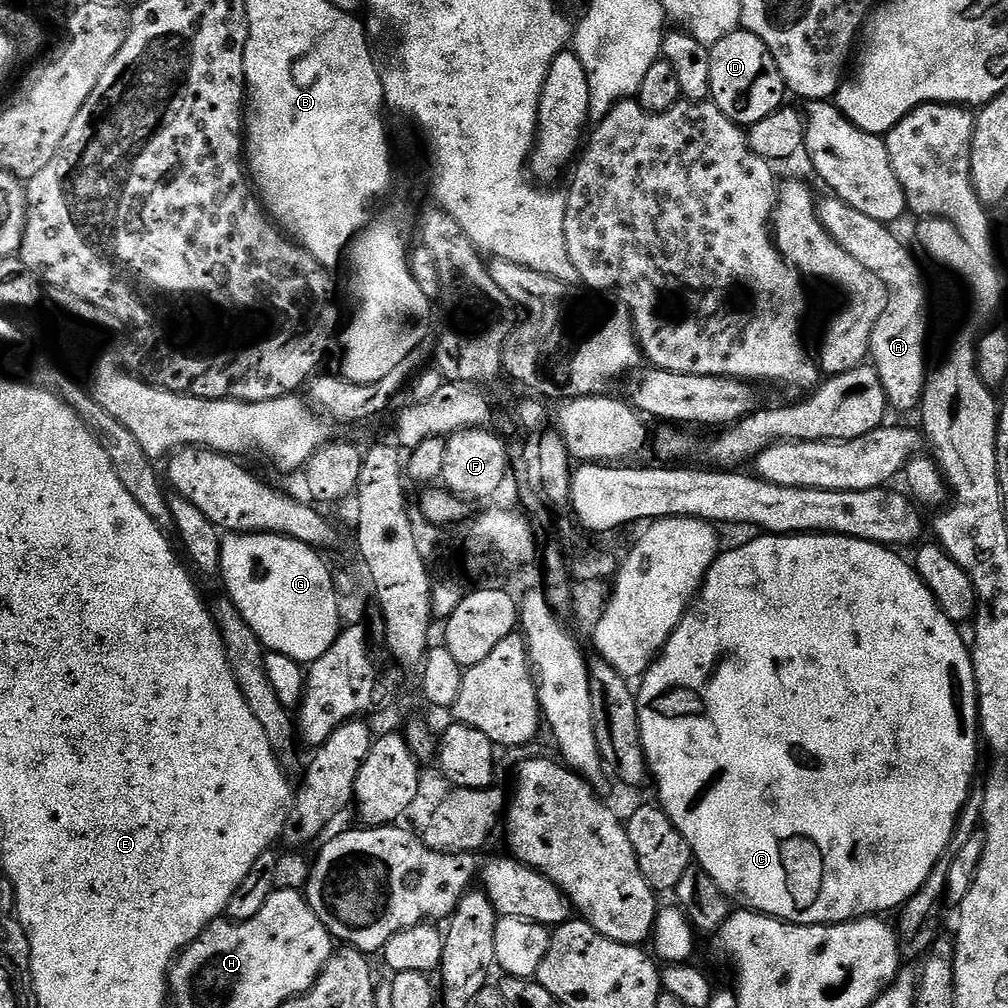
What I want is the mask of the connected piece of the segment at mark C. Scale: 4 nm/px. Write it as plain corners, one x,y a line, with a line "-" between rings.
760,534
760,535
757,535
757,537
758,537
758,538
757,538
757,540
752,540
752,541
750,541
750,542
749,542
749,544
740,544
740,545
738,545
738,546
737,546
737,548
732,548
732,549
730,549
730,550
729,550
729,552
724,552
724,551
721,551
721,552
720,552
720,553
719,553
719,555
717,555
717,557
716,557
716,560
715,560
715,561
714,561
714,562
713,562
713,563
712,563
712,565
711,565
711,566
710,566
710,570
709,570
709,571
708,571
708,572
707,572
707,574
706,574
706,575
705,575
705,576
704,576
704,582
703,582
703,584
701,584
701,585
700,585
700,591
699,591
699,592
697,592
697,593
696,593
696,599
695,599
695,600
693,600
693,601
692,601
692,603
691,603
691,604
689,604
689,605
688,605
688,607
687,607
687,609
686,609
686,611
685,611
685,613
684,613
684,616
683,616
683,617
682,617
682,618
681,618
681,619
680,619
680,621
679,621
679,622
678,622
678,626
677,626
677,627
676,627
676,628
675,628
675,629
674,629
674,631
672,631
672,637
671,637
671,638
669,638
669,639
668,639
668,640
667,640
667,641
666,641
666,642
665,642
665,643
664,643
664,648
663,648
663,649
662,649
662,651
660,651
660,655
659,655
659,656
657,656
657,657
656,657
656,659
655,659
655,660
653,660
653,662
652,662
652,665
651,665
651,666
649,666
649,668
648,668
648,671
647,671
647,672
645,672
645,673
644,673
644,675
643,675
643,677
642,677
642,679
641,679
641,680
640,680
640,681
639,681
639,684
640,684
640,683
641,683
641,684
640,684
640,688
639,688
639,684
638,684
638,691
637,691
637,692
636,692
636,709
637,709
637,710
638,710
638,726
639,726
639,727
640,727
640,745
642,745
642,746
643,746
643,748
644,748
644,757
645,757
645,758
646,758
646,762
647,762
647,763
648,763
648,770
649,770
649,773
650,773
650,776
651,776
651,779
652,779
652,780
653,780
653,781
654,781
654,780
655,780
655,779
656,779
656,788
657,788
657,790
658,790
658,791
660,791
660,799
658,799
658,804
659,804
659,806
660,806
660,807
661,807
661,808
663,808
663,809
664,809
664,812
665,812
665,814
666,814
666,815
668,815
668,816
669,816
669,820
670,820
670,822
672,822
672,823
673,823
673,825
674,825
674,827
676,827
676,828
677,828
677,830
678,830
678,834
682,834
682,836
683,836
683,837
684,837
684,839
685,839
685,840
686,840
686,842
688,842
688,843
689,843
689,846
690,846
690,850
691,850
691,851
692,851
692,859
693,859
693,861
695,861
695,863
696,863
696,864
697,864
697,865
698,865
698,867
699,867
699,868
701,868
701,869
702,869
702,870
706,870
706,874
710,874
710,878
714,878
714,882
715,882
715,883
716,883
716,884
717,884
717,885
718,885
718,887
720,887
720,889
722,889
722,890
723,890
723,891
724,891
724,894
725,894
725,896
727,896
727,897
729,897
729,898
731,898
731,899
732,899
732,900
733,900
733,901
736,901
736,900
741,900
741,902
742,902
742,903
744,903
744,904
741,904
741,905
744,905
744,906
747,906
747,907
748,907
748,908
749,908
749,909
751,909
751,911
754,911
754,912
762,912
762,913
764,913
764,915
765,915
765,916
774,916
774,917
776,917
776,919
778,919
778,920
787,920
787,921
788,921
788,923
790,923
790,924
845,924
845,922
847,922
847,920
858,920
858,919
861,919
861,918
872,918
872,917
875,917
875,916
876,916
876,915
877,915
877,914
884,914
884,913
880,913
880,912
888,912
888,911
890,911
890,910
891,910
891,908
893,908
893,910
899,910
899,909
901,909
901,908
902,908
902,907
903,907
903,905
904,905
904,904
905,904
905,903
906,903
906,902
907,902
907,900
908,900
908,899
910,899
910,898
911,898
911,896
912,896
912,895
914,895
914,894
915,894
915,892
916,892
916,891
917,891
917,890
919,890
919,888
920,888
920,887
922,887
922,885
923,885
923,884
924,884
924,883
925,883
925,882
926,882
926,880
927,880
927,879
928,879
928,878
929,878
929,877
930,877
930,872
931,872
931,870
933,870
933,868
934,868
934,864
935,864
935,862
937,862
937,860
938,860
938,858
941,858
941,857
942,857
942,852
943,852
943,851
944,851
944,850
946,850
946,846
947,846
947,844
948,844
948,843
949,843
949,842
950,842
950,840
951,840
951,836
952,836
952,835
953,835
953,834
954,834
954,830
955,830
955,829
956,829
956,819
958,819
958,817
960,817
960,811
961,811
961,810
962,810
962,806
963,806
963,805
964,805
964,804
965,804
965,802
967,802
967,801
968,801
968,795
970,795
970,793
972,793
972,789
973,789
973,787
974,787
974,781
972,781
972,779
974,779
974,778
975,778
975,776
976,776
976,759
978,759
978,758
979,758
979,756
980,756
980,752
981,752
981,756
982,756
982,748
981,748
981,745
980,745
980,744
979,744
979,743
978,743
978,709
977,709
977,707
976,707
976,679
975,679
975,678
974,678
974,670
973,670
973,669
972,669
972,654
971,654
971,651
970,651
970,648
969,648
969,645
967,645
967,644
964,644
964,643
963,643
963,642
962,642
962,638
961,638
961,637
960,637
960,630
959,630
959,627
958,627
958,626
957,626
957,624
956,624
956,623
954,623
954,622
953,622
953,621
952,621
952,620
951,620
951,619
950,619
950,618
946,618
946,614
945,614
945,613
944,613
944,611
943,611
943,610
941,610
941,608
940,608
940,607
939,607
939,606
938,606
938,602
937,602
937,601
936,601
936,599
935,599
935,598
934,598
934,594
933,594
933,593
932,593
932,591
931,591
931,590
930,590
930,589
929,589
929,588
928,588
928,587
927,587
927,586
926,586
926,582
922,582
922,578
921,578
921,577
920,577
920,576
919,576
919,574
917,574
917,572
916,572
916,569
915,569
915,567
913,567
913,565
912,565
912,564
911,564
911,563
909,563
909,561
908,561
908,564
907,564
907,562
906,562
906,561
904,561
904,560
903,560
903,558
902,558
902,557
900,557
900,556
899,556
899,554
898,554
898,553
896,553
896,552
899,552
899,551
896,551
896,550
893,550
893,549
892,549
892,548
891,548
891,547
888,547
888,546
885,546
885,545
882,545
882,544
876,544
876,543
874,543
874,541
873,541
873,540
859,540
859,539
858,539
858,538
854,538
854,537
853,537
853,536
838,536
838,535
835,535
835,534
793,534
793,535
790,535
790,536
777,536
777,535
775,535
775,534

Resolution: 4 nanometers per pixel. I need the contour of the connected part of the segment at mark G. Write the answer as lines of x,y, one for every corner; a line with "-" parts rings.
230,532
220,542
219,579
224,579
227,599
238,606
242,618
258,634
268,652
286,654
307,666
322,658
340,637
340,606
342,600
335,594
333,573
328,572
324,560
315,547
292,537
268,532

